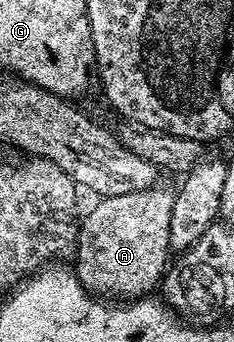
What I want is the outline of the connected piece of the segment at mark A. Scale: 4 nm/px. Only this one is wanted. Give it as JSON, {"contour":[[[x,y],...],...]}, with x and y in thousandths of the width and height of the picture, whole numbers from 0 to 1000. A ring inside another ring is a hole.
{"contour":[[[679,550],[423,576],[376,623],[368,614],[312,731],[312,795],[376,857],[427,874],[590,874],[667,854],[739,740],[722,711],[722,640],[748,591],[735,556]]]}

